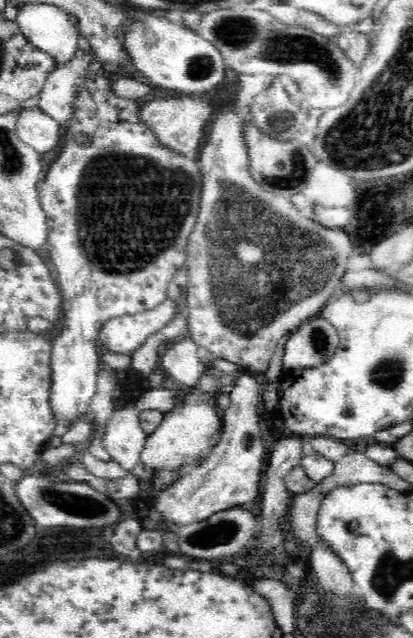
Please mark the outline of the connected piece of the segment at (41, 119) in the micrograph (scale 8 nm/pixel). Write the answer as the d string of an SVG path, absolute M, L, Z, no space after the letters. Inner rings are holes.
M37 106L20 112L16 132L24 144L31 146L41 155L50 152L61 143L63 125Z

